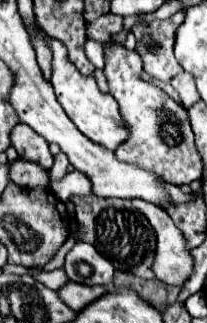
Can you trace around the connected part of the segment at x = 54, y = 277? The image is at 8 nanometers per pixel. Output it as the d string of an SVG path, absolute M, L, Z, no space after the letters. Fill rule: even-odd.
M52 270L52 272L36 272L34 278L38 278L44 286L58 290L58 286L64 286L64 282L68 282L66 274L62 270Z

